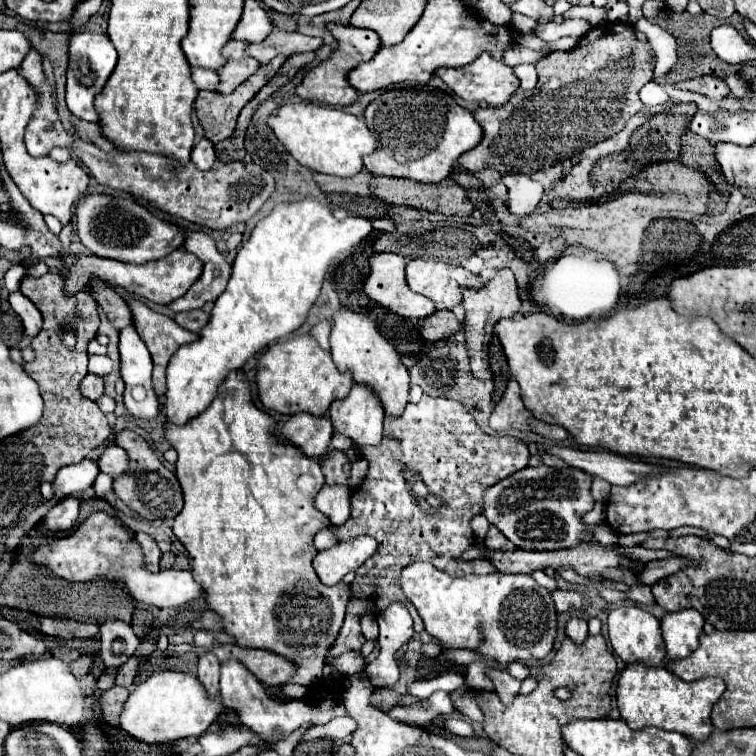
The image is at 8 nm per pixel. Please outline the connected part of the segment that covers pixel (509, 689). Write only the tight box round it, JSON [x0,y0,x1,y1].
[489,670,521,704]

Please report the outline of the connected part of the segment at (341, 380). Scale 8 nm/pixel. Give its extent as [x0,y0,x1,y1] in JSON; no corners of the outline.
[257,336,353,414]

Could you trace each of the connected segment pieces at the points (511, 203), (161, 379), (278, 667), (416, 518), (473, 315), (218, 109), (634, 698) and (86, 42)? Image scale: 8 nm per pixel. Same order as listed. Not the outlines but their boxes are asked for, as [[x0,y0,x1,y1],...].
[[503,174,543,214],[129,300,199,398],[213,644,295,686],[329,394,529,658],[463,268,521,380],[195,56,285,144],[617,664,725,742],[67,26,117,122]]

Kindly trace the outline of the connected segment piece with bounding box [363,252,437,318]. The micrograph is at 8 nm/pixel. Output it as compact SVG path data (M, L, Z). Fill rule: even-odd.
M375 254L369 258L369 276L365 278L365 284L363 284L363 292L375 300L377 304L381 304L383 308L395 312L397 316L403 316L403 318L427 318L429 314L433 314L437 308L435 304L425 298L425 296L419 296L415 292L411 292L407 288L407 282L405 282L405 258L399 256L399 254Z

